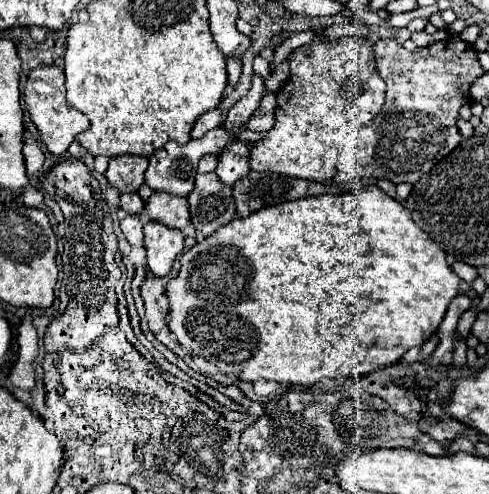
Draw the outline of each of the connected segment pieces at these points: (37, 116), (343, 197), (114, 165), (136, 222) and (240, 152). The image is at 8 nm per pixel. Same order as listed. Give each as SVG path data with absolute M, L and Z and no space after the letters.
M40 65L40 67L36 67L28 73L28 83L26 83L26 89L24 89L24 103L26 103L26 109L30 113L30 119L36 125L36 129L40 131L42 141L46 143L48 151L58 155L58 157L64 155L68 145L76 139L76 135L82 133L90 125L90 121L84 113L72 109L66 103L64 81L66 79L64 79L64 69L62 67Z
M372 185L356 193L304 197L300 201L298 199L284 201L280 205L264 207L260 211L250 213L244 219L234 217L216 233L196 243L192 249L188 249L182 255L180 273L166 285L166 295L170 301L168 327L176 335L176 341L182 347L188 347L192 355L204 357L206 361L214 363L222 373L234 379L242 379L242 381L272 379L278 381L280 385L310 387L322 379L368 375L378 367L398 363L410 347L428 341L430 335L436 333L450 301L458 295L458 285L460 285L460 277L454 275L454 271L450 269L444 251L420 227L416 227L408 209L404 209L402 203L398 203L396 199L388 197L382 189Z
M118 155L112 157L106 169L106 179L120 193L134 193L144 183L148 157L142 155Z
M128 215L120 221L122 233L126 235L130 245L142 245L142 221L138 215Z
M232 141L220 155L216 173L224 185L232 185L236 179L244 177L250 171L250 161L248 161L248 151L250 143L246 141Z

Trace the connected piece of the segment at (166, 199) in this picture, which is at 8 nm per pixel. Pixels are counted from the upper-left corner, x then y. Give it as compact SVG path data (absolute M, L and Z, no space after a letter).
M154 191L146 201L146 215L152 221L160 221L172 229L184 229L190 225L188 199L170 195L164 191Z

